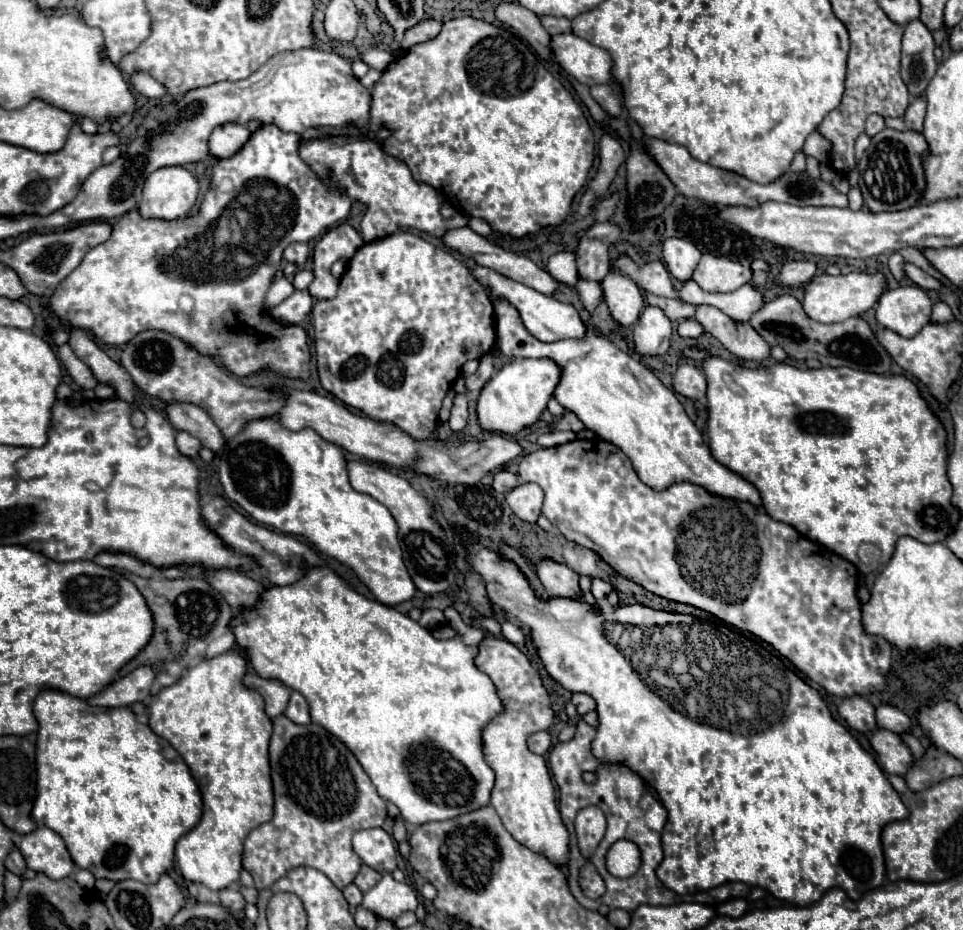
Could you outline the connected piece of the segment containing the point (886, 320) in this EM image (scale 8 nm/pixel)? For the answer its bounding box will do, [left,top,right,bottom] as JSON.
[875,285,931,337]

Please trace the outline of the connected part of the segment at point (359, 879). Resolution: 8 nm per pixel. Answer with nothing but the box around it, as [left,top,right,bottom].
[353,865,381,893]

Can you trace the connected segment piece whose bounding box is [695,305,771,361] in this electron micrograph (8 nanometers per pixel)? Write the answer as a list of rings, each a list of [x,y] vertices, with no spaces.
[[[697,307],[695,319],[739,359],[763,361],[771,353],[767,341],[751,325],[735,323],[715,307]]]

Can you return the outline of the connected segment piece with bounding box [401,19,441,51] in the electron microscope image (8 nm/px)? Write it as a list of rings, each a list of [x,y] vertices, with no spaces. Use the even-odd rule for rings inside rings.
[[[425,19],[417,27],[413,27],[413,29],[409,29],[405,33],[405,37],[401,41],[401,47],[403,47],[403,51],[409,51],[411,47],[415,47],[419,43],[425,43],[429,39],[435,39],[439,35],[439,31],[441,31],[441,23],[439,21]]]

